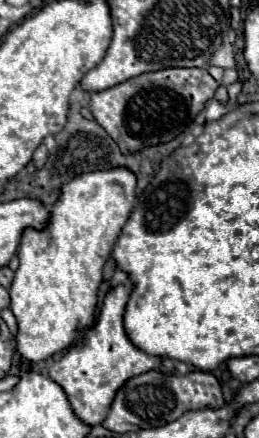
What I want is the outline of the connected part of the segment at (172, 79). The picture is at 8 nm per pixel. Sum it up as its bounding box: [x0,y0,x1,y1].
[92,68,220,152]

